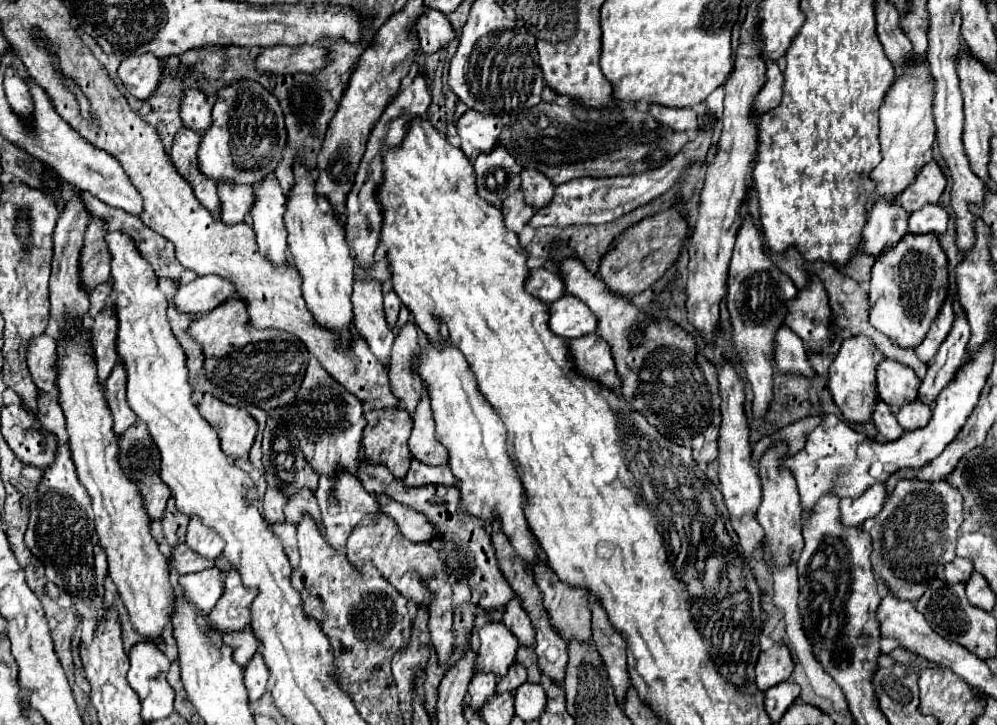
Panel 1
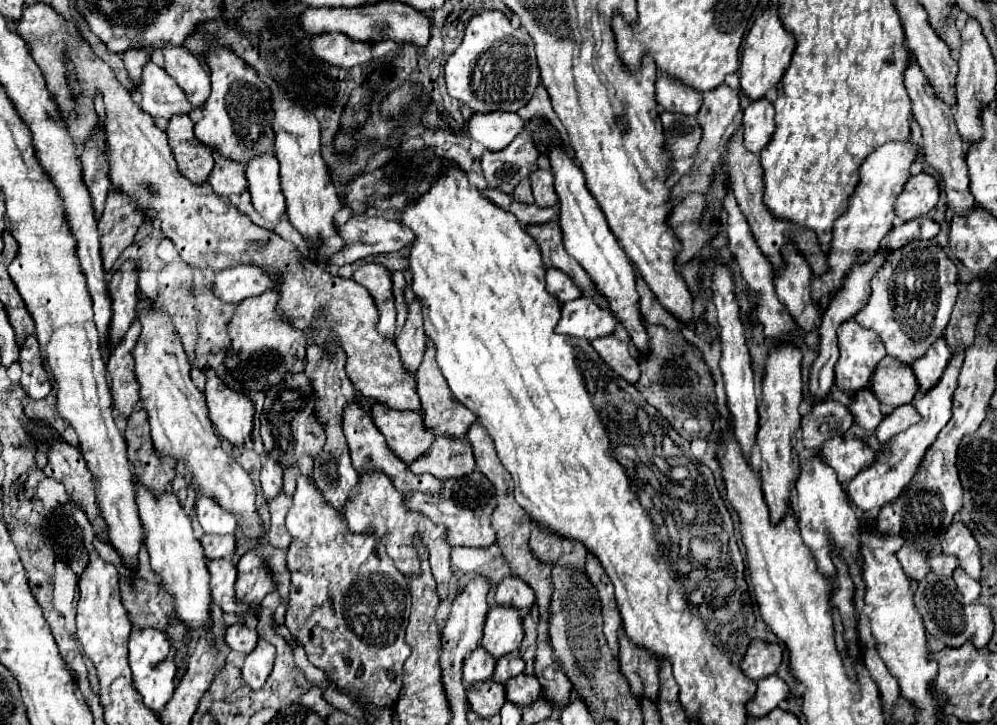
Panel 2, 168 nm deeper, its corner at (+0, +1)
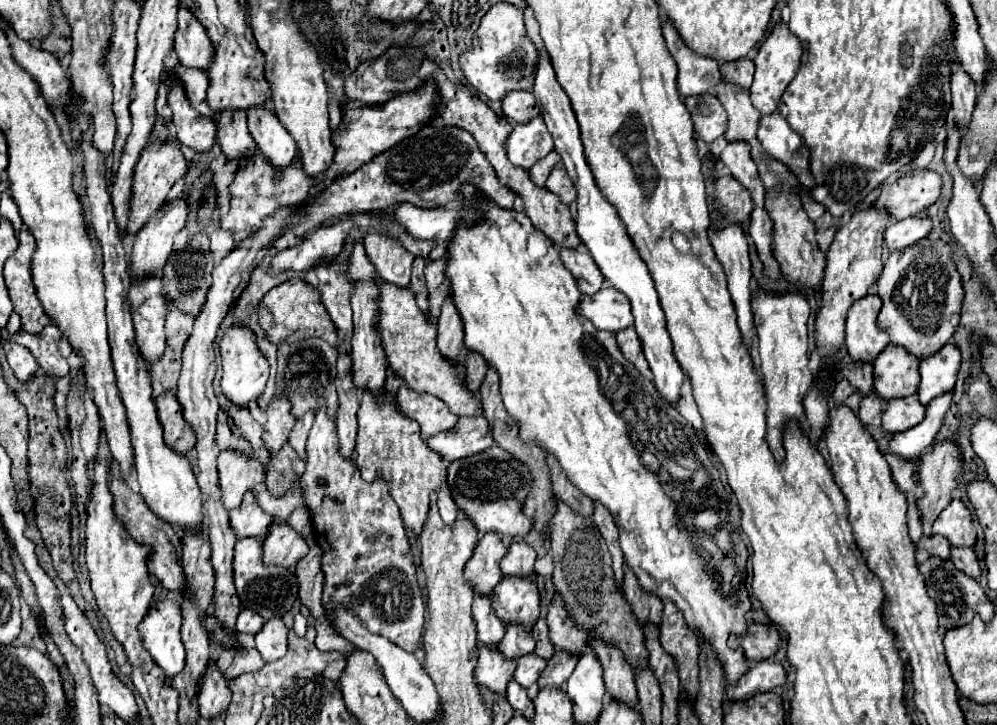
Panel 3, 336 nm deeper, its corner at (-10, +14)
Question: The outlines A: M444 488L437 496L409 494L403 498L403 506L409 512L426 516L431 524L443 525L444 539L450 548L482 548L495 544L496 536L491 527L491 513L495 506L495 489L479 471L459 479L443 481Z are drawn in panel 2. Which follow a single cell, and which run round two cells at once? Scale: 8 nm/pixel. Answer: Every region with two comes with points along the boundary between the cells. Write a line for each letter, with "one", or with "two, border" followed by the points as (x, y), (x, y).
A: one

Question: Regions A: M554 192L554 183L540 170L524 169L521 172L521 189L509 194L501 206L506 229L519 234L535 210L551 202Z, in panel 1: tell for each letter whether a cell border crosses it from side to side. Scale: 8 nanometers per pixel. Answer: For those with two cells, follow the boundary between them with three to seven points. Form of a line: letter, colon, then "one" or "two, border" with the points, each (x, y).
A: two, border (521, 189), (524, 200), (535, 209)

